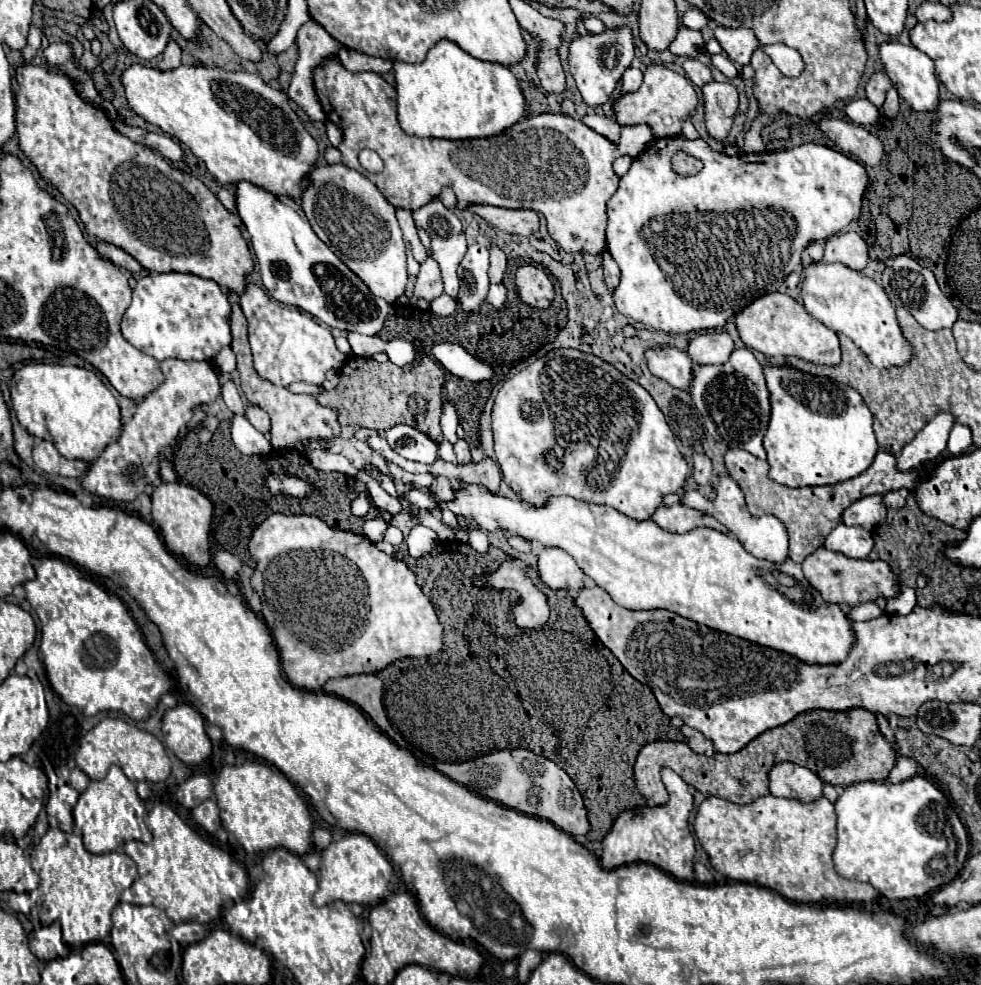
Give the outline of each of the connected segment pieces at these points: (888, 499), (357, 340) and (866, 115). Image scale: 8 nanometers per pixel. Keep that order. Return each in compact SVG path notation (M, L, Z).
M905 488L891 491L891 493L885 493L883 495L883 503L885 503L885 507L901 509L905 506L909 494L909 491Z
M349 333L347 335L349 345L355 355L361 357L373 357L379 351L385 351L385 341L377 335L361 335L361 333Z
M853 99L845 105L843 109L847 113L847 117L853 121L853 123L859 123L859 125L869 125L869 123L875 123L877 115L879 115L879 109L873 107L869 101L865 99Z

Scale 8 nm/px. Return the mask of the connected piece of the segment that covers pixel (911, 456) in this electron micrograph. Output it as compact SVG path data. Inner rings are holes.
M939 411L927 425L915 435L911 443L907 443L899 455L899 469L919 467L947 449L949 433L955 425L955 415L949 411Z

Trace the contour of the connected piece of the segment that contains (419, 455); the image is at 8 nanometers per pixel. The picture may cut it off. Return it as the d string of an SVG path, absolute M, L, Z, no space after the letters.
M395 425L387 429L387 441L391 449L395 449L401 457L409 461L431 465L437 459L437 443L415 427Z

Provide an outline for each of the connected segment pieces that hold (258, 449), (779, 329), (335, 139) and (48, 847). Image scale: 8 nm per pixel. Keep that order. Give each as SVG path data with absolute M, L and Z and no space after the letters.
M233 415L231 439L245 455L265 455L271 451L271 443L265 439L265 435L259 433L243 415Z
M767 293L755 301L751 301L745 309L741 309L733 323L739 331L741 341L767 357L791 357L797 355L811 363L819 365L835 365L841 359L839 339L837 335L827 329L821 321L811 317L799 301L785 293Z
M325 121L325 127L327 127L327 137L329 137L331 145L333 145L333 147L339 147L339 143L343 141L341 129L339 129L335 123L331 123L331 121Z
M49 829L31 857L31 867L39 875L39 895L43 925L53 921L61 923L63 941L67 945L81 947L89 941L101 941L111 931L111 911L119 903L119 897L137 879L137 865L125 853L93 855L83 847L83 841L75 833L63 833L61 829Z

